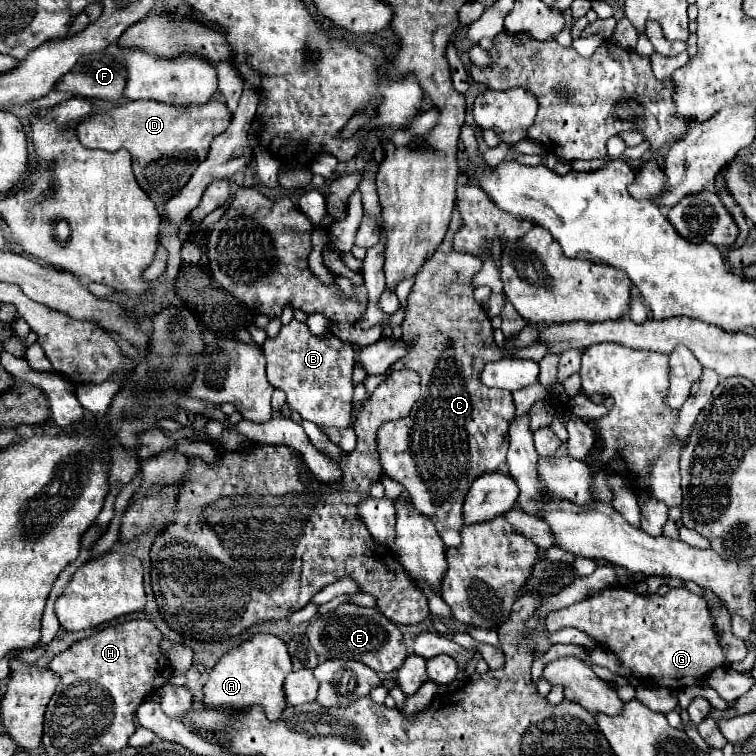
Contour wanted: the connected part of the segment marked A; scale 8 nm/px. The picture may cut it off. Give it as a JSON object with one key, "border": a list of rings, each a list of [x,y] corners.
{"border":[[[258,633],[250,641],[244,641],[236,649],[230,649],[220,657],[216,667],[210,671],[210,679],[204,685],[202,705],[208,709],[246,711],[252,705],[260,705],[270,721],[278,721],[282,711],[288,707],[284,693],[284,679],[292,671],[286,643],[274,635]]]}

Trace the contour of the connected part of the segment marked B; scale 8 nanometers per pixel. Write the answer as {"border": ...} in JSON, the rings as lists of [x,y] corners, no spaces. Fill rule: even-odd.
{"border":[[[294,321],[282,325],[276,337],[266,337],[262,351],[268,361],[268,381],[286,393],[290,409],[318,427],[350,427],[354,393],[352,369],[356,363],[354,343],[342,341],[332,333],[318,337],[306,323]]]}

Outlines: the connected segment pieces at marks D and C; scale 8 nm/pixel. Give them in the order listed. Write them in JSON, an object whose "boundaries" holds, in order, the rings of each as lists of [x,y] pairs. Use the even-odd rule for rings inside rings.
{"boundaries":[[[[126,101],[122,105],[112,107],[108,113],[96,113],[90,117],[80,119],[82,123],[76,125],[76,135],[88,149],[104,149],[104,151],[118,151],[128,149],[132,155],[132,167],[138,185],[144,189],[144,193],[162,207],[168,199],[172,199],[192,177],[196,167],[206,159],[210,151],[210,143],[216,135],[220,135],[230,125],[230,111],[220,101],[210,101],[202,107],[180,107],[158,103],[158,101]]],[[[454,211],[444,241],[416,275],[402,321],[402,339],[412,343],[412,351],[394,363],[394,369],[416,371],[422,379],[422,397],[408,417],[378,429],[380,463],[386,475],[408,489],[414,507],[436,525],[446,547],[460,547],[462,499],[468,487],[476,477],[504,467],[506,435],[514,419],[510,391],[490,389],[480,381],[484,365],[504,355],[494,343],[486,311],[472,295],[472,279],[482,269],[482,261],[454,249],[454,233],[460,227],[462,217]]]]}

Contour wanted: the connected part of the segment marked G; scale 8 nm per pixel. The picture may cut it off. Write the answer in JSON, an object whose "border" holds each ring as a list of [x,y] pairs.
{"border":[[[626,587],[606,589],[570,607],[550,611],[546,627],[550,633],[564,627],[584,631],[594,637],[598,645],[616,653],[620,663],[630,667],[640,679],[670,689],[694,685],[712,669],[726,663],[706,601],[688,589],[670,589],[664,597],[638,595]]]}

